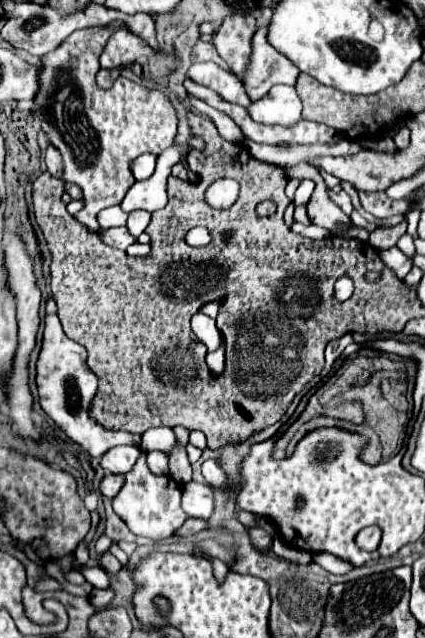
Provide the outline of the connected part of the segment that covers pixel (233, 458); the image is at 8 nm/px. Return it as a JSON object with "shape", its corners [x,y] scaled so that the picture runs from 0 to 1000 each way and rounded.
{"shape":[[[572,693],[565,696],[539,696],[520,704],[506,707],[485,701],[478,705],[475,715],[466,721],[475,726],[494,718],[532,721],[532,741],[539,748],[544,759],[560,759],[562,751],[558,748],[565,730],[574,718],[586,712],[593,697],[581,697]]]}

